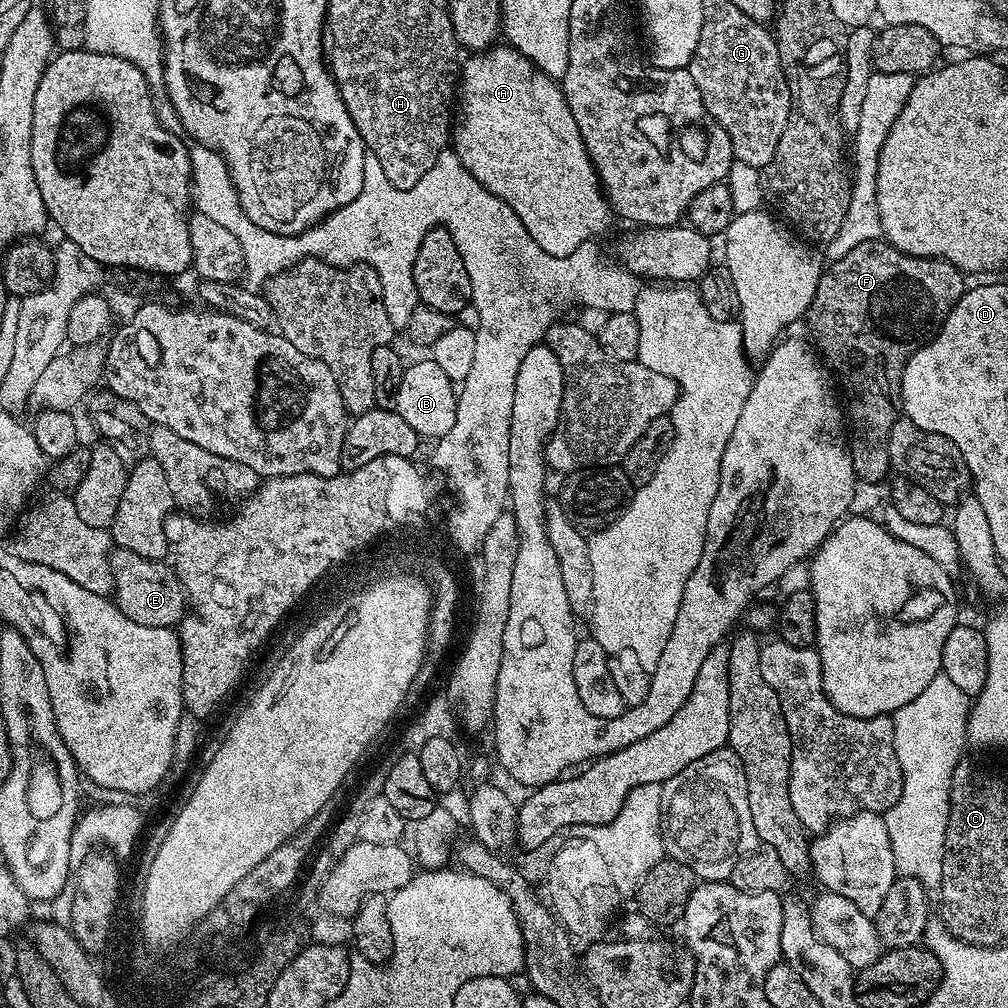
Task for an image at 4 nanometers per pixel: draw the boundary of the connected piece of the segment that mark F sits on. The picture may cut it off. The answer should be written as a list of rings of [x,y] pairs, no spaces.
[[[883,238],[854,246],[850,254],[831,261],[821,271],[816,293],[806,313],[806,321],[812,331],[811,339],[822,353],[827,367],[834,373],[846,405],[846,420],[850,425],[848,450],[852,453],[857,481],[878,484],[890,472],[892,463],[888,443],[894,422],[902,416],[900,387],[906,362],[936,335],[952,307],[964,297],[964,280],[965,273],[950,262],[933,256],[908,256]]]

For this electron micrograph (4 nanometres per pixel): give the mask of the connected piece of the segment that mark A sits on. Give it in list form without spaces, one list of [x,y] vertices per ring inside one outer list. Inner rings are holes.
[[[500,42],[495,46],[481,51],[479,54],[472,54],[467,61],[462,64],[462,75],[458,80],[458,119],[453,123],[450,133],[450,148],[455,152],[466,168],[485,187],[490,194],[496,195],[510,206],[511,210],[521,219],[525,230],[530,238],[548,255],[564,256],[574,253],[574,250],[588,241],[595,241],[595,236],[600,236],[614,221],[614,213],[608,204],[608,197],[604,194],[604,189],[600,186],[600,175],[596,173],[596,168],[592,164],[592,159],[588,156],[586,146],[582,142],[582,134],[578,130],[578,122],[574,122],[574,114],[570,114],[570,106],[564,97],[563,87],[557,81],[551,80],[546,73],[538,70],[530,58],[526,58],[519,50]]]

